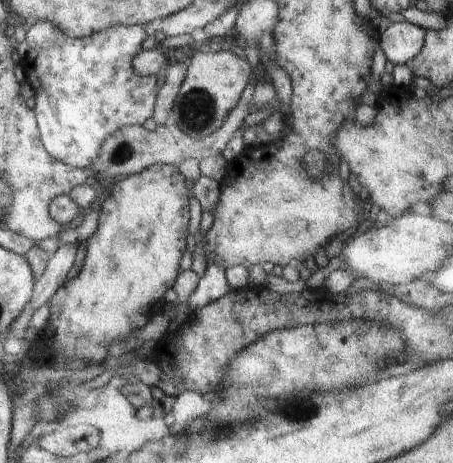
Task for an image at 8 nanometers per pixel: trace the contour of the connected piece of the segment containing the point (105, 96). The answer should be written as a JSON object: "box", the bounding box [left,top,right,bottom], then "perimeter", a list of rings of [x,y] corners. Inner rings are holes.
{"box":[20,21,158,169],"perimeter":[[[38,21],[35,25],[27,31],[25,40],[28,45],[27,54],[22,57],[20,65],[23,67],[26,81],[31,89],[35,92],[36,97],[36,121],[40,139],[44,149],[57,161],[71,165],[78,169],[89,168],[91,163],[95,163],[95,159],[99,157],[99,149],[103,145],[103,141],[107,137],[111,137],[115,131],[119,131],[121,127],[127,127],[127,125],[141,125],[143,126],[147,119],[154,117],[155,99],[157,98],[158,88],[157,77],[155,73],[150,75],[140,75],[140,73],[134,68],[134,59],[143,50],[142,45],[148,37],[144,26],[141,25],[119,25],[109,27],[109,30],[97,31],[97,34],[89,35],[89,37],[73,38],[72,36],[65,35],[55,24],[49,23],[49,21]]]}

